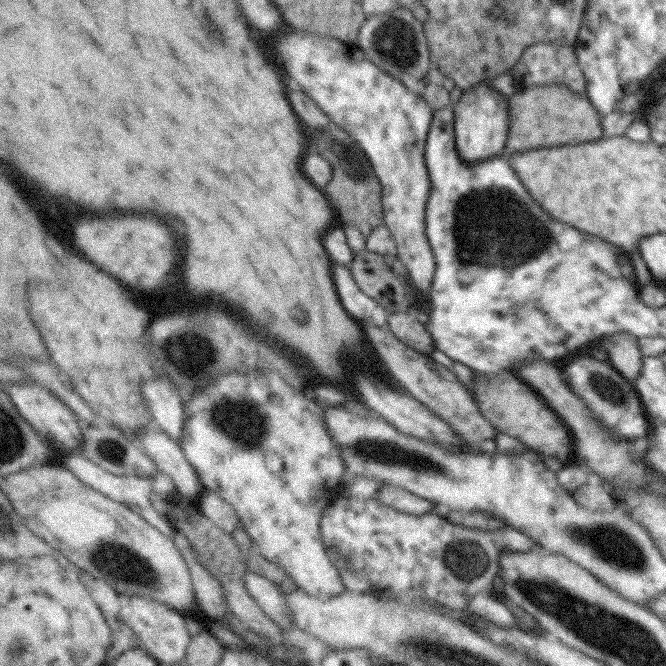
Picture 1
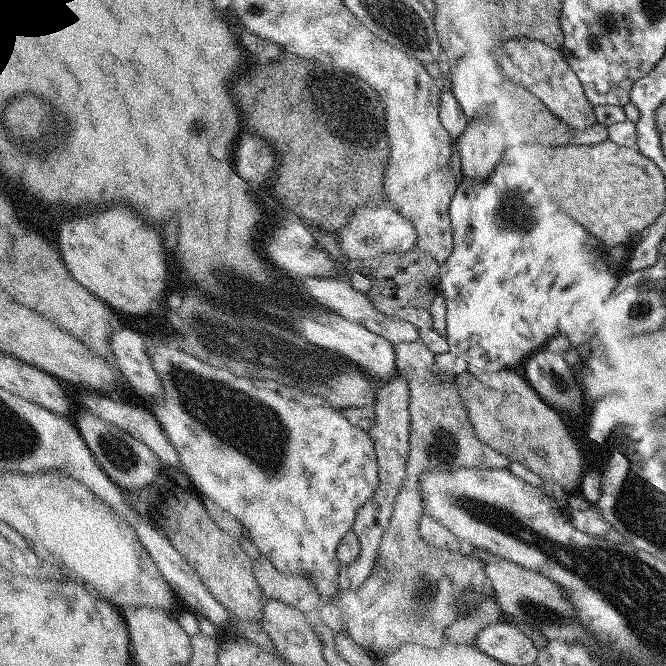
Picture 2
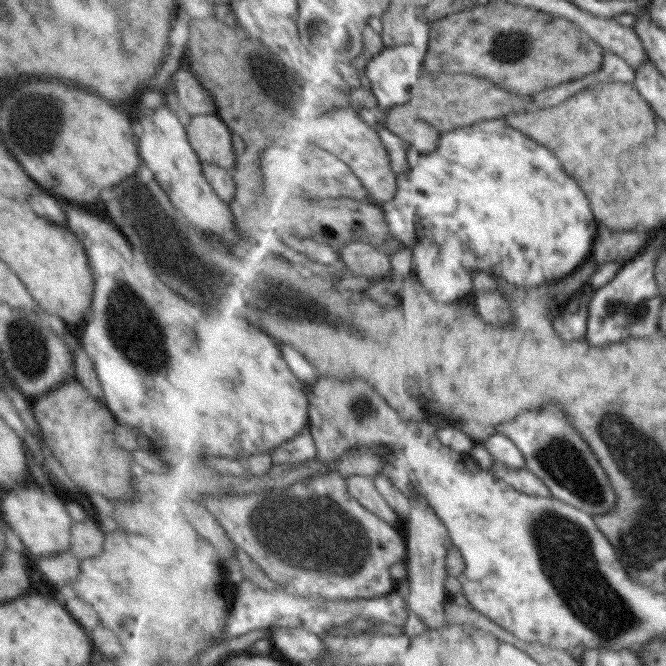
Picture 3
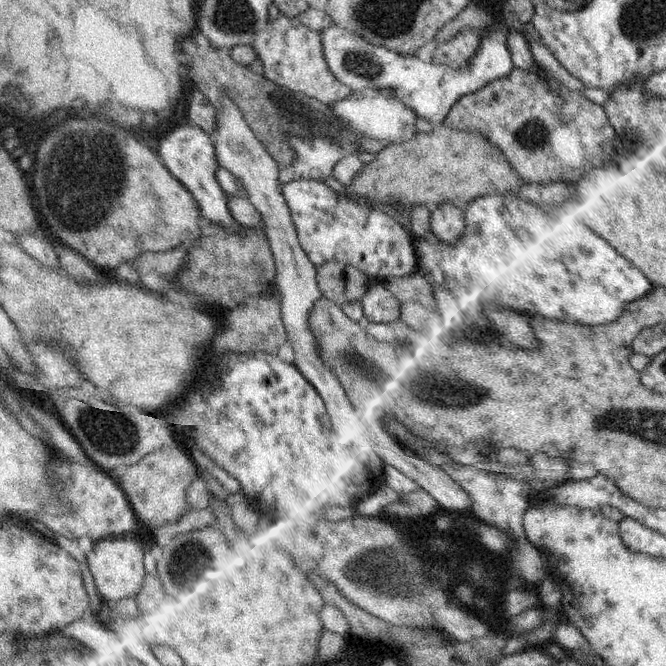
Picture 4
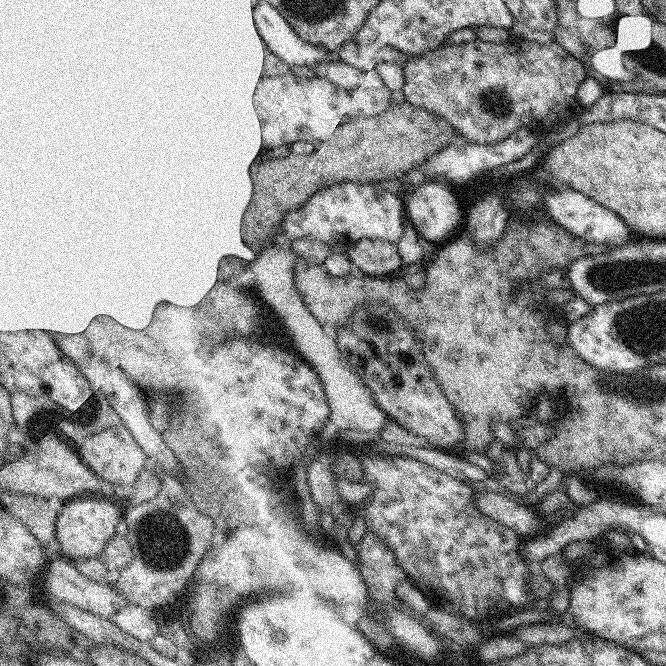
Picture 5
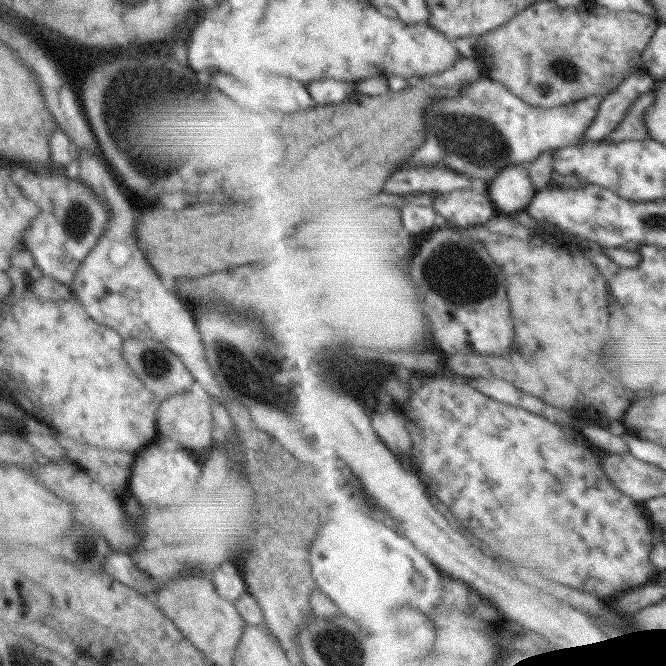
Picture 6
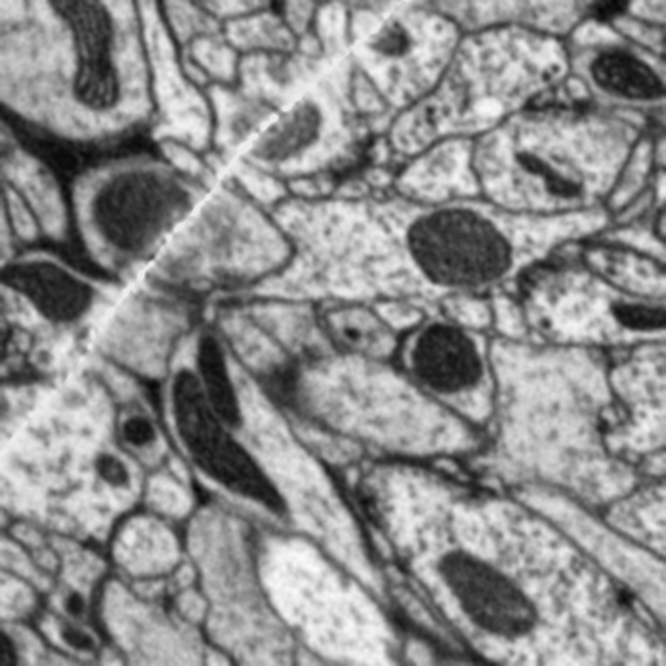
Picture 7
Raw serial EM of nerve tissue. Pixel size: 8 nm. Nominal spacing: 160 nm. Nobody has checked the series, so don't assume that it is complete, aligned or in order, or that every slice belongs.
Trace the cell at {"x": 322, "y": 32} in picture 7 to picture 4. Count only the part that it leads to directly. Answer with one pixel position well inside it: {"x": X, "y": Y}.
{"x": 435, "y": 91}

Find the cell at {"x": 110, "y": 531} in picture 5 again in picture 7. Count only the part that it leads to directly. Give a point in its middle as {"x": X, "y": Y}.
{"x": 145, "y": 546}

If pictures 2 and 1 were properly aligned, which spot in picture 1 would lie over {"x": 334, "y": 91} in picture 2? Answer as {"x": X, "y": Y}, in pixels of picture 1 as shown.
{"x": 336, "y": 135}

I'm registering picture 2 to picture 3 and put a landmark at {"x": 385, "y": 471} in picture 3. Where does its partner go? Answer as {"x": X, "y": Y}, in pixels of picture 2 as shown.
{"x": 473, "y": 512}

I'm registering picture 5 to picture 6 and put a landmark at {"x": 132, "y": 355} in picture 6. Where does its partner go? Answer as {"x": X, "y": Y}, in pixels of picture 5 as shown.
{"x": 33, "y": 407}

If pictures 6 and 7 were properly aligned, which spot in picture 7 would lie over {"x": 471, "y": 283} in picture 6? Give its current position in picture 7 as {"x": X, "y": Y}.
{"x": 457, "y": 388}

